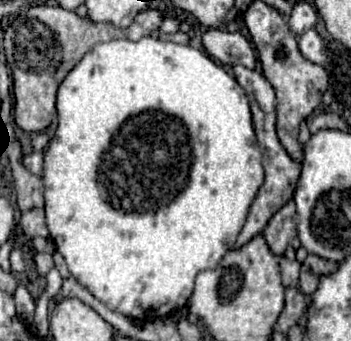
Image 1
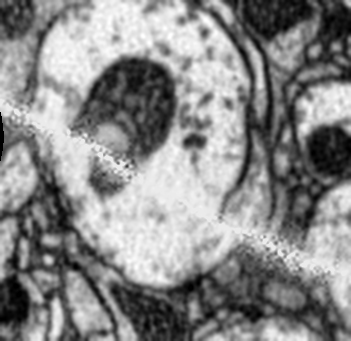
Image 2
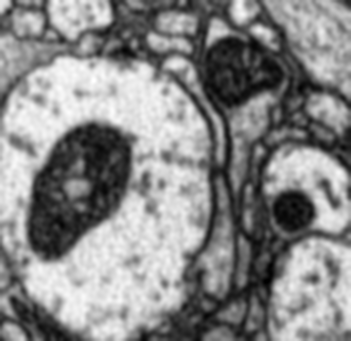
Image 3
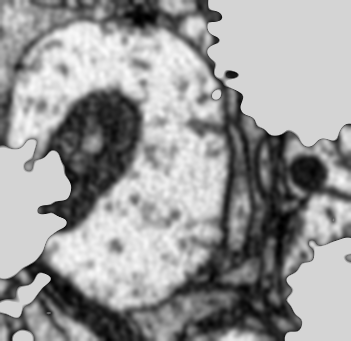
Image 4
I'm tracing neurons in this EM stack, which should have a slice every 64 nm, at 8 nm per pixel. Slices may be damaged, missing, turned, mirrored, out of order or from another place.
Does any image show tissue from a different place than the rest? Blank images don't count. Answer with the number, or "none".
none

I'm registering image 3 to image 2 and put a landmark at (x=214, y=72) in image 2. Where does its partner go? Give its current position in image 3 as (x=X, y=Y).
(x=176, y=133)

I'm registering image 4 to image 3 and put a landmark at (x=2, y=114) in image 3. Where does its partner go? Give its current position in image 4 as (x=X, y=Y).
(x=16, y=78)

